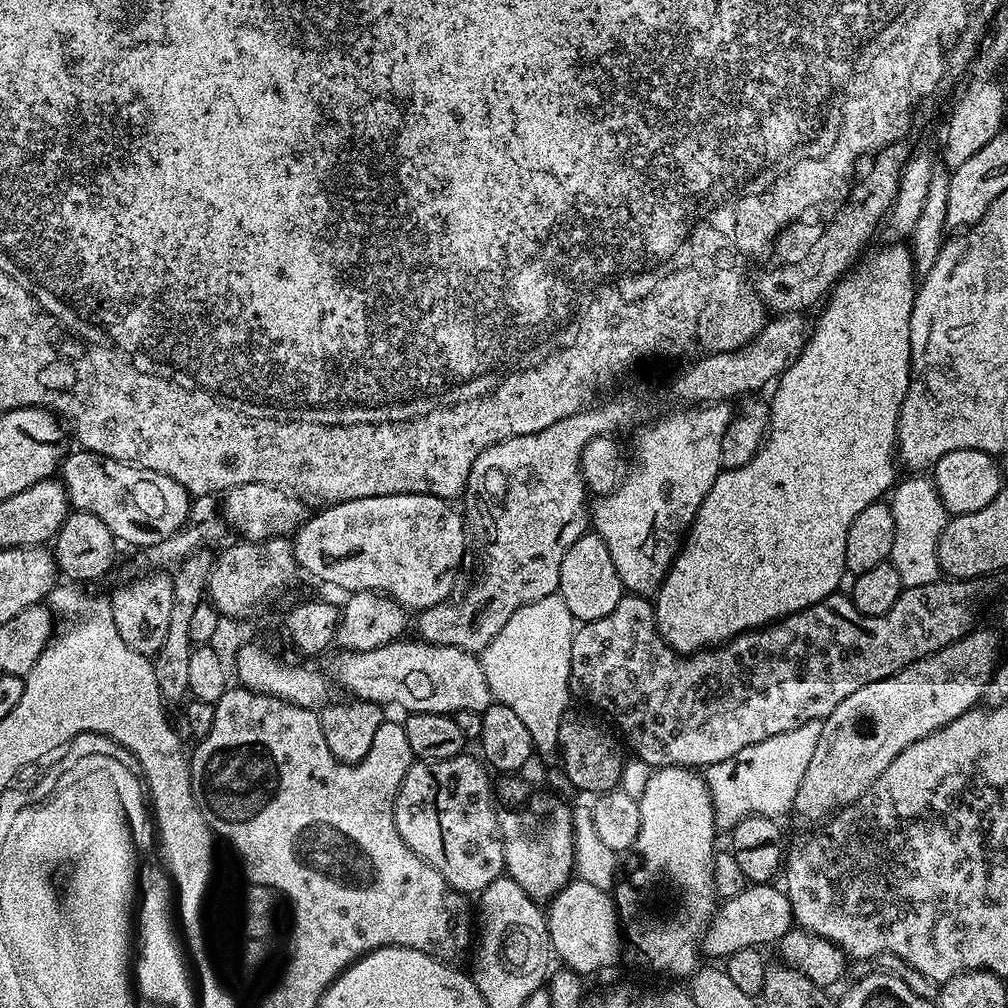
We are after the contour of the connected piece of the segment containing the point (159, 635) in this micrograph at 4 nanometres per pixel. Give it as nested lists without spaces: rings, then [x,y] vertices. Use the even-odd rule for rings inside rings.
[[[164,570],[141,576],[144,576],[141,580],[122,585],[113,594],[110,607],[114,626],[118,626],[118,634],[122,634],[122,642],[126,642],[130,650],[138,650],[138,654],[154,658],[166,642],[166,630],[170,630],[170,610],[174,610],[172,576]]]

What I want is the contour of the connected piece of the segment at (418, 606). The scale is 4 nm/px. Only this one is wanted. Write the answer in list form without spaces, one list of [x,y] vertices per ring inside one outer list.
[[[403,492],[393,496],[367,496],[357,500],[343,500],[341,504],[329,504],[313,511],[291,537],[296,563],[303,571],[305,568],[314,579],[321,580],[324,584],[333,584],[336,588],[345,588],[345,593],[379,592],[381,596],[389,596],[390,599],[398,601],[406,610],[423,610],[435,604],[445,603],[453,595],[451,592],[452,587],[456,584],[456,571],[459,570],[460,563],[464,560],[464,547],[468,544],[467,538],[464,537],[465,517],[461,513],[460,517],[452,507],[453,505],[449,501],[441,500],[438,496],[429,496],[426,492]]]

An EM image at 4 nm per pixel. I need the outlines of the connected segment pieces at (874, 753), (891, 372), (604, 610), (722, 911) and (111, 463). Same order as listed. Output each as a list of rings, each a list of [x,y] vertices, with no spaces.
[[[973,630],[950,646],[915,660],[909,668],[903,668],[901,672],[895,672],[878,682],[870,682],[862,686],[862,690],[854,690],[850,698],[838,702],[838,706],[834,706],[832,713],[822,722],[818,746],[814,746],[806,778],[802,778],[802,786],[798,786],[798,794],[792,803],[794,816],[808,824],[816,824],[819,820],[824,822],[846,805],[860,799],[861,794],[882,774],[882,770],[886,770],[886,766],[890,766],[890,762],[894,762],[902,750],[906,750],[906,746],[926,738],[926,734],[934,734],[934,730],[954,722],[954,718],[977,707],[984,688],[998,667],[999,656],[999,638],[992,632]]]
[[[907,243],[888,244],[877,252],[863,257],[839,281],[830,292],[828,305],[820,312],[816,325],[811,325],[804,341],[804,348],[798,358],[775,381],[771,389],[770,411],[768,413],[768,434],[764,444],[746,462],[746,466],[726,468],[714,478],[714,486],[710,486],[710,494],[696,511],[696,517],[688,534],[680,545],[680,552],[672,564],[671,570],[666,574],[662,586],[654,594],[654,607],[656,610],[656,628],[660,636],[674,651],[681,654],[691,654],[719,646],[725,640],[732,640],[743,632],[751,632],[754,628],[764,628],[767,624],[775,624],[783,616],[789,616],[803,608],[814,606],[837,591],[840,579],[846,576],[844,563],[846,562],[846,534],[850,534],[850,522],[858,518],[866,506],[877,503],[881,498],[887,497],[897,483],[896,468],[898,457],[896,454],[896,431],[900,407],[906,398],[908,389],[908,374],[912,371],[910,358],[910,314],[914,306],[918,278],[912,270],[912,249]]]
[[[595,531],[585,532],[582,538],[578,538],[578,542],[574,542],[574,546],[570,546],[570,550],[566,550],[566,558],[562,558],[558,595],[566,602],[566,610],[570,610],[573,621],[587,622],[606,618],[606,614],[618,606],[625,592],[618,578],[618,570],[614,568],[614,558],[610,558],[606,542],[602,542]]]
[[[749,883],[737,896],[725,899],[719,905],[712,923],[704,934],[702,952],[705,957],[733,956],[743,948],[759,949],[760,944],[775,945],[794,926],[792,907],[788,901],[787,891],[775,883]]]
[[[87,450],[69,451],[65,455],[58,476],[68,491],[69,505],[77,512],[89,512],[94,518],[102,518],[110,526],[117,541],[133,544],[133,549],[143,550],[170,538],[186,522],[190,507],[188,492],[174,478],[158,474],[149,468],[139,468],[137,464],[124,464],[121,460],[110,460],[98,452]]]

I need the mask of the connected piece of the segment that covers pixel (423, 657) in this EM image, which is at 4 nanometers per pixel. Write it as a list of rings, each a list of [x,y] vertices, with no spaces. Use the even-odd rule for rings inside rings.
[[[419,638],[408,639],[393,640],[386,646],[378,646],[378,650],[341,651],[340,656],[332,660],[331,679],[337,685],[340,683],[355,699],[368,700],[371,704],[381,706],[397,704],[398,707],[405,708],[403,711],[408,714],[414,712],[443,712],[445,714],[477,712],[482,714],[493,704],[492,691],[486,682],[486,674],[480,665],[479,655],[466,650],[458,650],[454,646],[427,644]]]

